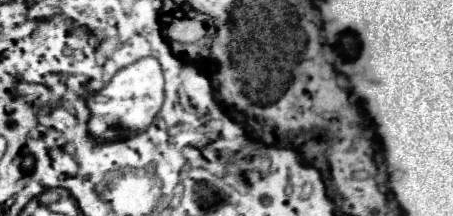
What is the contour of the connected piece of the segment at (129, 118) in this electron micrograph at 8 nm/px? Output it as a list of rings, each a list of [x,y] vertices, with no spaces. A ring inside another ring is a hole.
[[[142,58],[122,68],[102,90],[90,96],[88,106],[91,115],[88,130],[92,136],[100,140],[116,140],[124,136],[124,132],[146,130],[152,124],[154,116],[160,112],[162,104],[164,104],[162,66],[156,58]],[[116,122],[124,122],[124,124],[118,124],[116,128]]]

